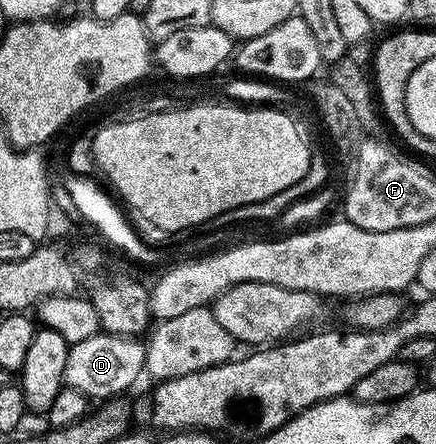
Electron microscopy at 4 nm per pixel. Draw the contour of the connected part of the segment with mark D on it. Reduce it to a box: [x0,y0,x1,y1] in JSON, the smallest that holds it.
[65,331,145,399]

